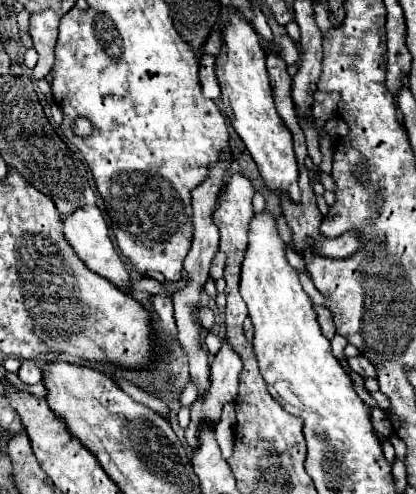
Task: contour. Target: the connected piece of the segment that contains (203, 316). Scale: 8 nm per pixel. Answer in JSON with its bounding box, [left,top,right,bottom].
[197,306,213,330]

